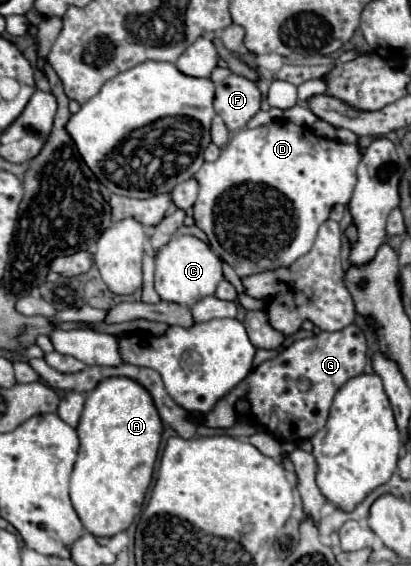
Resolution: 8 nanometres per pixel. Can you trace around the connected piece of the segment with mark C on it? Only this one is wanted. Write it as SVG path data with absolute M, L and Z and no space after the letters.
M193 235L173 237L165 247L159 249L159 255L155 259L155 291L161 295L163 301L173 301L191 307L203 297L215 293L217 283L223 279L221 267L223 261L211 251L209 243Z

